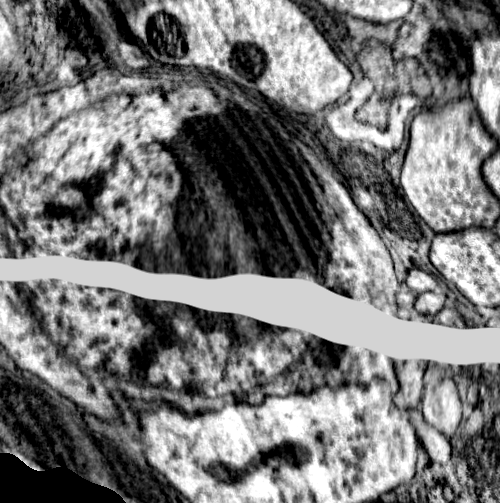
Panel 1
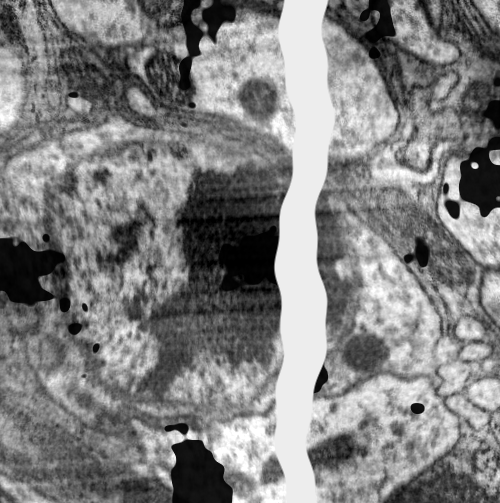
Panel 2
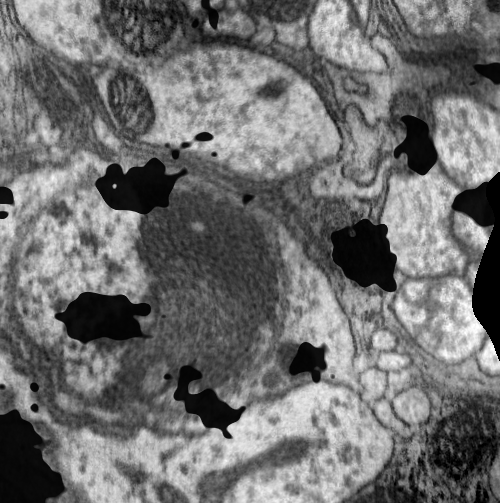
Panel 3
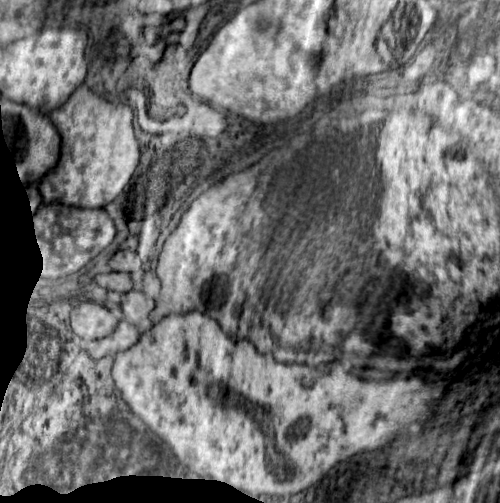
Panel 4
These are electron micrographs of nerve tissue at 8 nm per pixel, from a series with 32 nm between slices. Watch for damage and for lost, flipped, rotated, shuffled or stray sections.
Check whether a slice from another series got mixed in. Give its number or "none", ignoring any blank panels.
none

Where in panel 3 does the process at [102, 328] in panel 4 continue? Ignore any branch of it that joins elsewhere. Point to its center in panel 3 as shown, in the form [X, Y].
[412, 406]

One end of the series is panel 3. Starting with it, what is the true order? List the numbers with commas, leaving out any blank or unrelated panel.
3, 4, 2, 1

